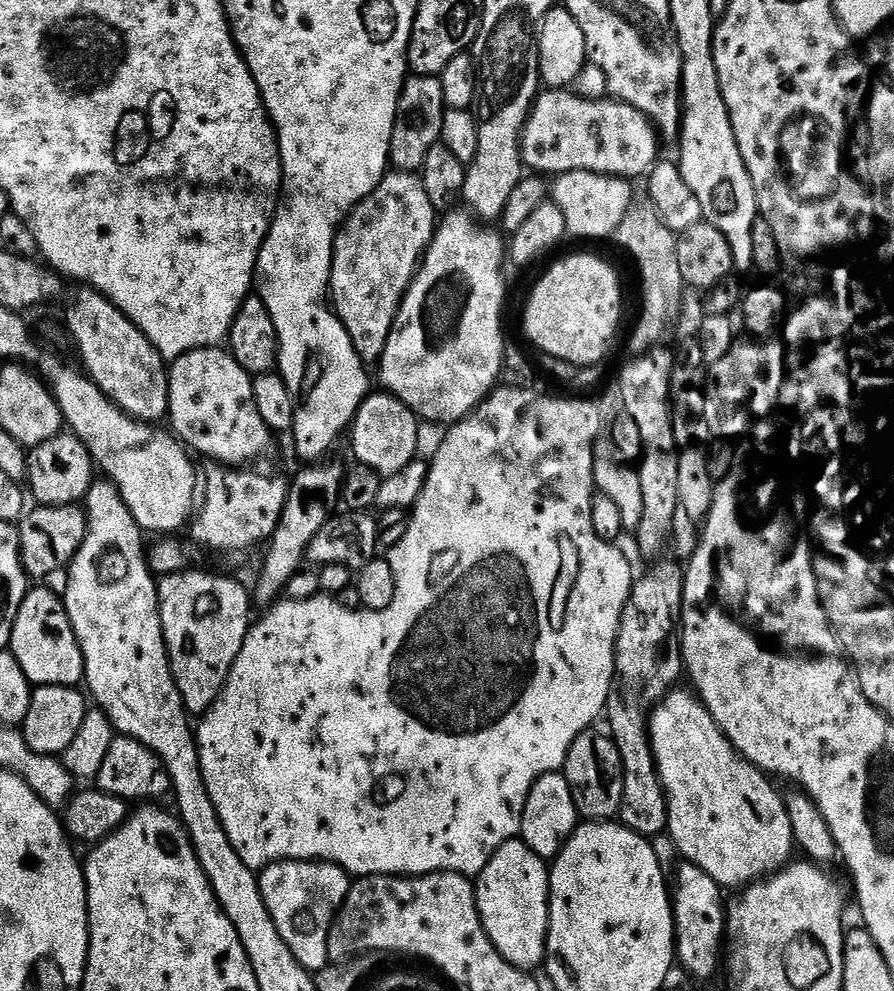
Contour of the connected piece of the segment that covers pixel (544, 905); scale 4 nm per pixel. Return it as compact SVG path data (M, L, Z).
M517 838L507 840L486 862L484 869L480 871L476 885L476 905L480 911L480 917L484 923L486 934L494 942L494 946L516 968L536 970L545 963L548 950L548 873L549 865L530 846L526 846L523 840Z

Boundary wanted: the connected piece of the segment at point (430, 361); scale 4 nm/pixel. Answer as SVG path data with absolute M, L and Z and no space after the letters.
M453 210L439 221L436 229L436 236L432 239L432 245L424 253L423 260L420 261L419 268L416 269L416 277L412 280L408 293L404 296L404 301L400 303L400 309L396 315L394 326L390 330L390 338L386 342L386 350L382 354L378 371L380 371L380 384L385 393L395 396L421 421L429 420L432 424L444 424L451 426L466 416L472 415L501 383L504 370L504 260L506 264L506 240L499 231L491 232L491 227L481 226L467 211Z

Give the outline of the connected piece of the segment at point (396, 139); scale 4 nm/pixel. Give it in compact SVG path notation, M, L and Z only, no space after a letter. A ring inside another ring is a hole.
M409 75L398 98L398 114L394 122L394 134L390 138L388 158L395 171L419 173L426 162L426 154L430 154L435 144L441 143L445 111L446 105L439 76Z

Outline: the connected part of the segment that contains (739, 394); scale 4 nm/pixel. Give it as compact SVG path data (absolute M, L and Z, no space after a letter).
M737 342L730 354L726 354L726 358L722 358L722 362L711 365L708 368L708 383L706 391L706 422L710 422L710 430L713 437L716 438L732 438L728 436L736 436L740 438L751 429L758 418L768 418L773 415L772 407L775 409L780 403L780 391L782 390L782 382L786 371L786 348L783 343L777 342L748 342L752 344L744 344Z

